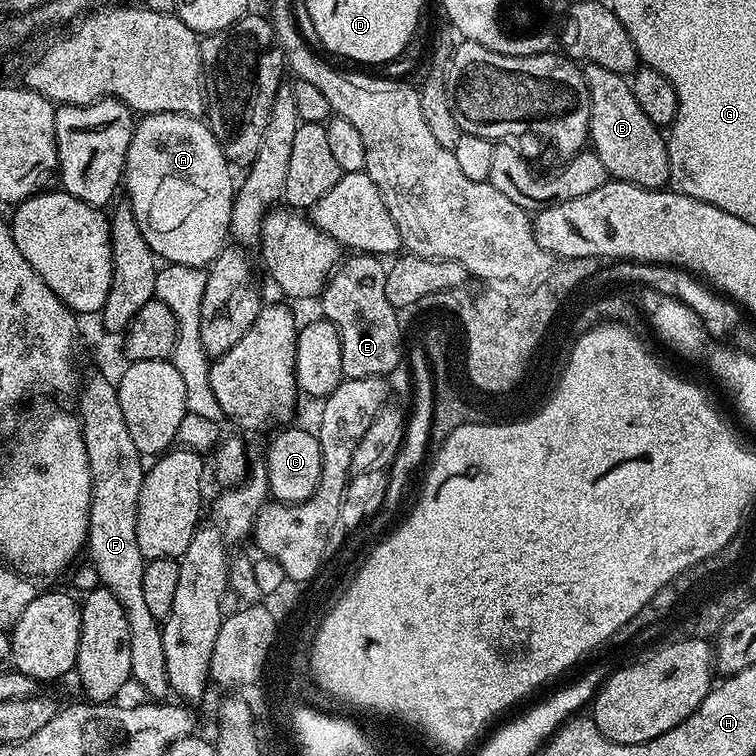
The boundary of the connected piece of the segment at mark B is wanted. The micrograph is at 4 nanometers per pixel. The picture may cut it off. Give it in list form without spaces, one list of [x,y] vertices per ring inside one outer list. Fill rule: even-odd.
[[[584,64],[586,90],[590,90],[590,130],[588,138],[591,151],[606,166],[613,180],[625,180],[639,188],[663,189],[669,183],[670,158],[665,133],[646,118],[632,93],[632,85],[614,70]]]

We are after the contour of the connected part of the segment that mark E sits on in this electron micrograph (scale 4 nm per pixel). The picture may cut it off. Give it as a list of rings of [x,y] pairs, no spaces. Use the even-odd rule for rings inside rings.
[[[379,256],[349,257],[329,276],[320,293],[321,313],[340,332],[342,370],[347,379],[387,377],[400,364],[400,320],[398,309],[386,298],[386,264]]]

